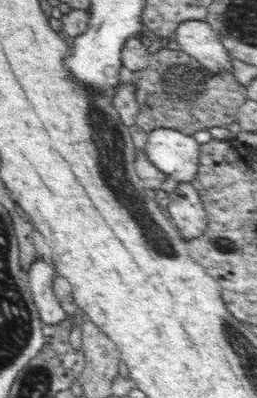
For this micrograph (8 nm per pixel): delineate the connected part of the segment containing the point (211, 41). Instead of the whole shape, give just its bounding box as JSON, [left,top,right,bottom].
[175,21,233,72]

